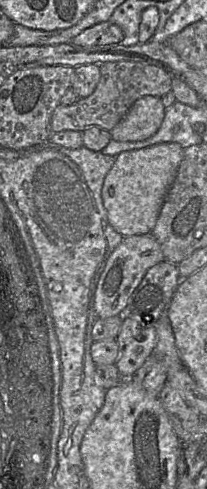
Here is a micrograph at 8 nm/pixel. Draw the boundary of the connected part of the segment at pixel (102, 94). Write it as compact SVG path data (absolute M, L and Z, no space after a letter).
M117 61L103 63L100 69L100 80L90 96L79 98L72 105L58 105L54 110L51 119L52 134L66 130L83 132L93 126L110 131L139 98L144 96L161 98L171 91L174 74L160 66L150 63Z

